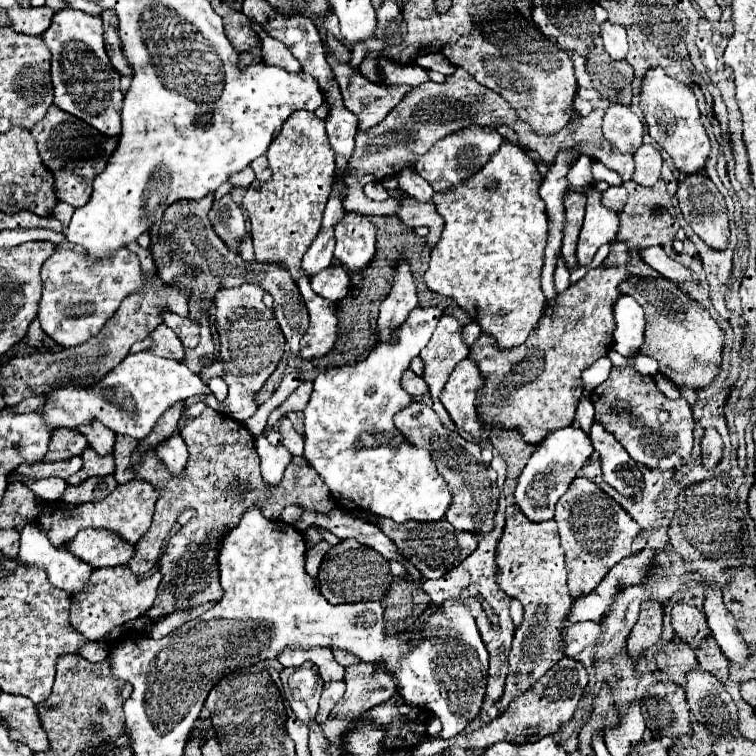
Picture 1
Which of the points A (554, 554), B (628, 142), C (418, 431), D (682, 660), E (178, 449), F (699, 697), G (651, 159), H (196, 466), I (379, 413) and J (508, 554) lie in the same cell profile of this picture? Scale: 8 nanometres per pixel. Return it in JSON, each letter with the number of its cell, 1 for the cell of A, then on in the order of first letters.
{"A":1,"B":2,"C":3,"D":4,"E":5,"F":6,"G":7,"H":8,"I":9,"J":1}

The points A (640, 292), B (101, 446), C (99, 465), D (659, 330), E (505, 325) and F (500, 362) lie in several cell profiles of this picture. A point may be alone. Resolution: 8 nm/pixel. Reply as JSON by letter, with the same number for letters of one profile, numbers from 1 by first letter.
{"A":1,"B":2,"C":3,"D":1,"E":4,"F":5}

